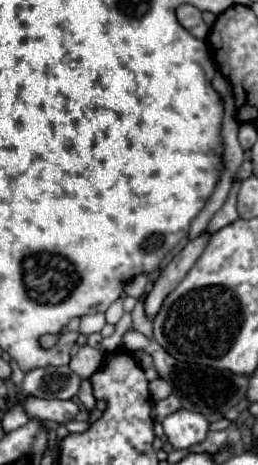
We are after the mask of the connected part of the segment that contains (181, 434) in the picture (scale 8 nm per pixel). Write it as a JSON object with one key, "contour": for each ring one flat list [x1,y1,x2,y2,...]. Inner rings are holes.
{"contour":[[181,409,167,419,163,419,163,431,167,435,167,441,173,445,173,449,189,449,193,445,203,443,209,423,203,415,195,411]]}

